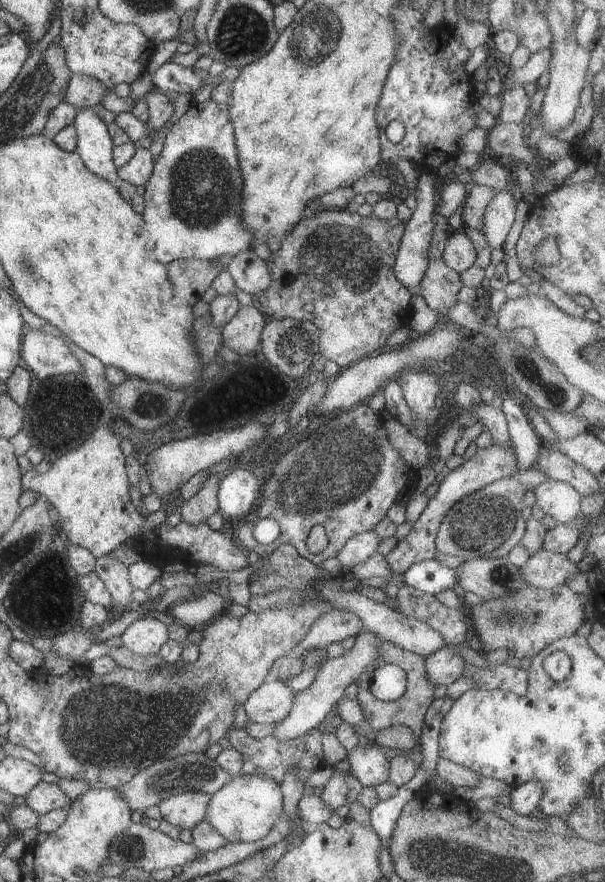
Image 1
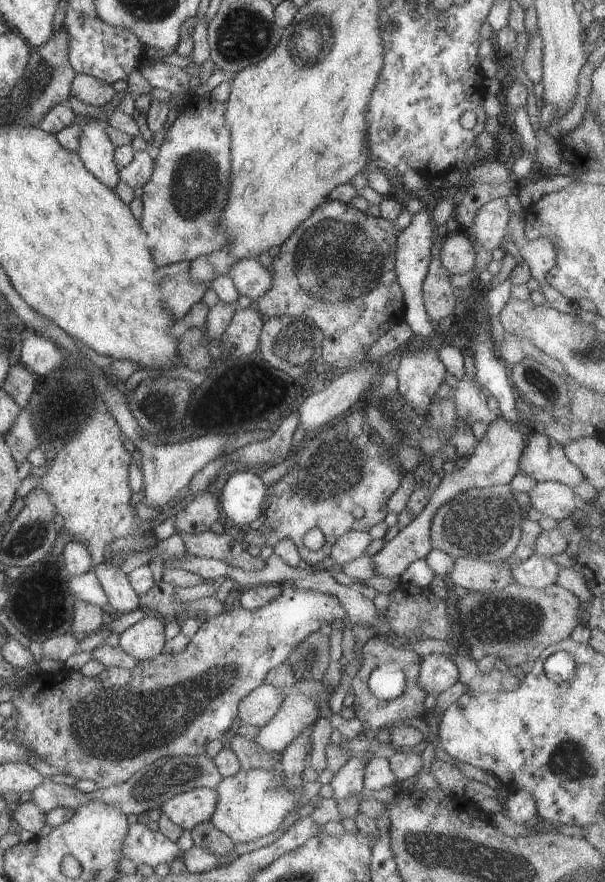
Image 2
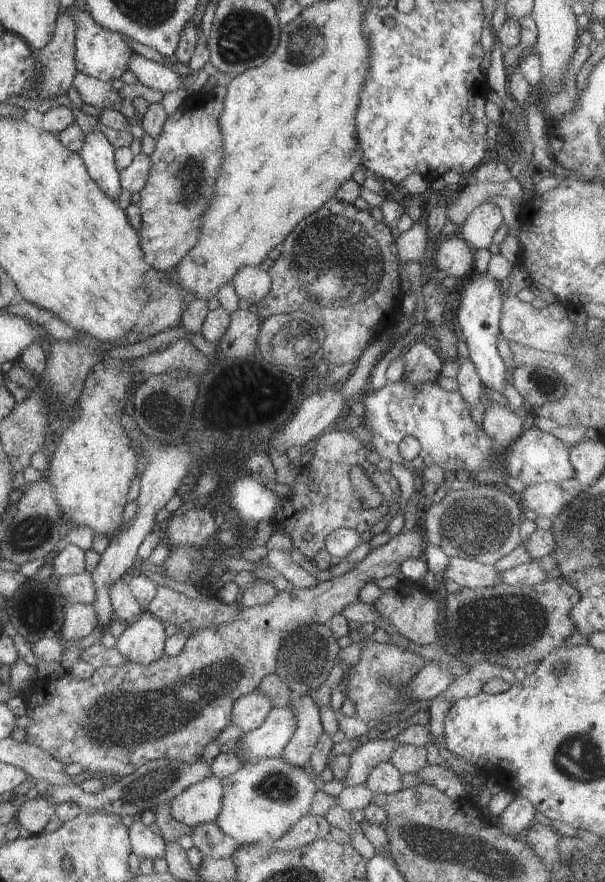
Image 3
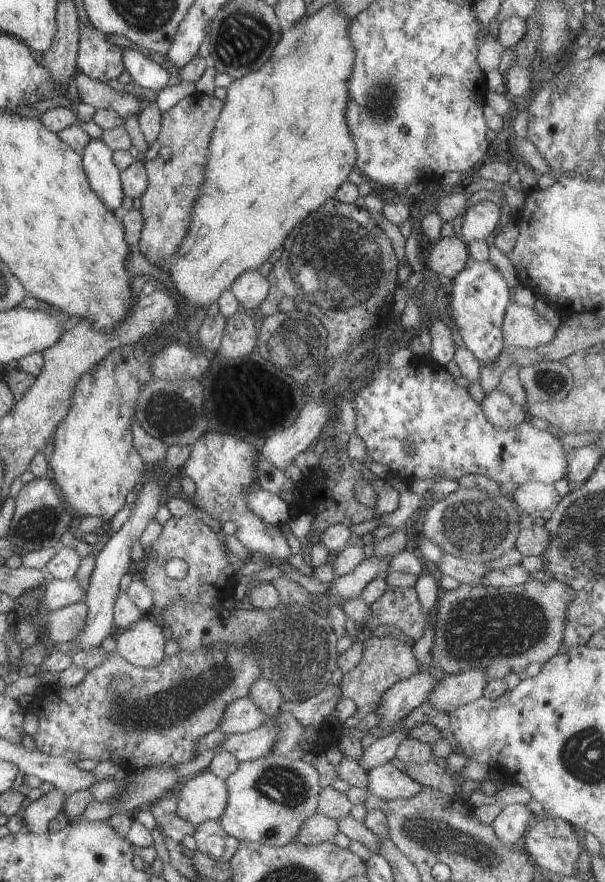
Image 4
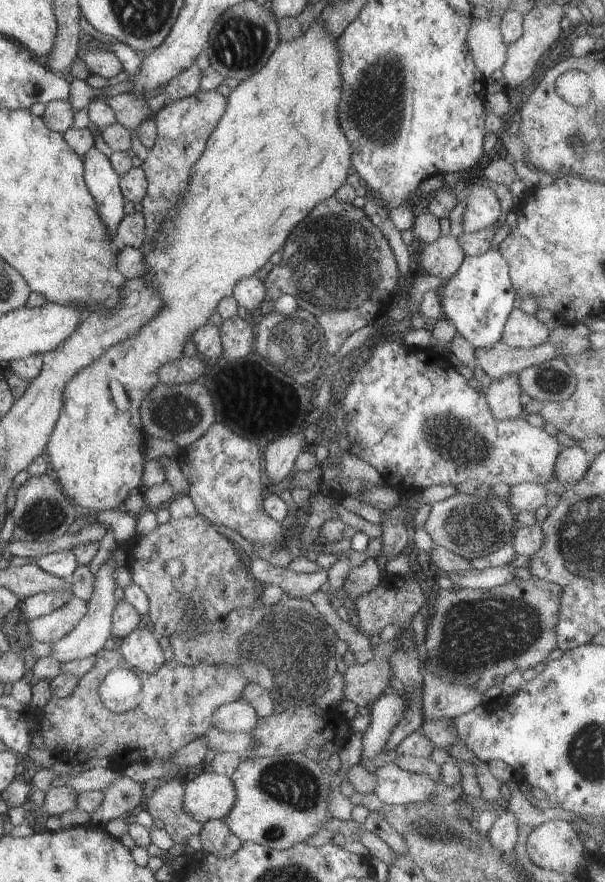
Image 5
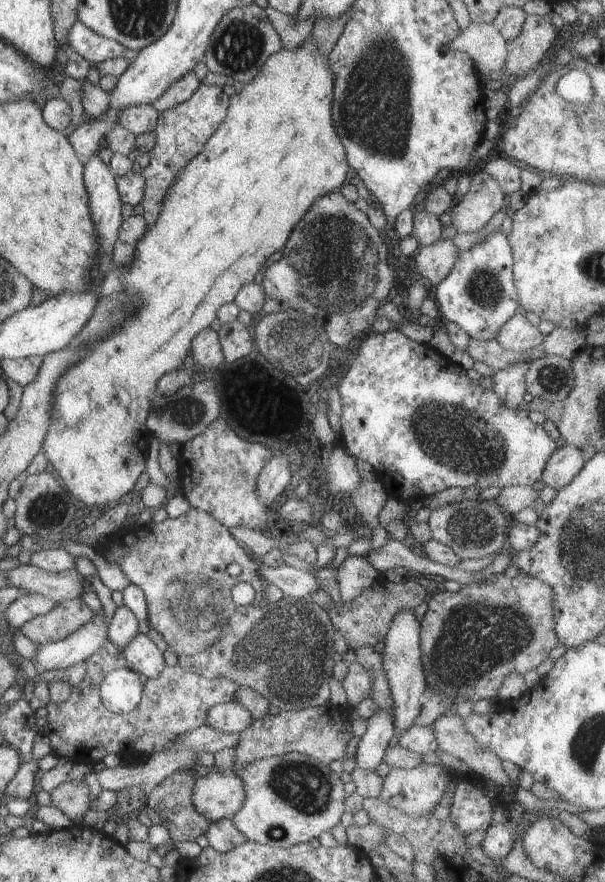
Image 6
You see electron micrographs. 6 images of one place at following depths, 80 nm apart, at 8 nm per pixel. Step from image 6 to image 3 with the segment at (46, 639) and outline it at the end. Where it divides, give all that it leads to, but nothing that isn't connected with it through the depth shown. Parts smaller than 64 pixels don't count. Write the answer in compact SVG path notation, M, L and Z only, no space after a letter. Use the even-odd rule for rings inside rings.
M72 603L66 607L63 637L68 642L82 639L96 630L96 610L90 603Z

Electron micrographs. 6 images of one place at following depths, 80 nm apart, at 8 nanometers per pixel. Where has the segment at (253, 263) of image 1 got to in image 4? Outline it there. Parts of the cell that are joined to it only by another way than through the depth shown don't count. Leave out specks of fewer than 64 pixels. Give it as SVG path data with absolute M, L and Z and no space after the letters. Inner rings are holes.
M248 270L234 280L231 292L240 305L250 313L256 313L266 296L269 296L269 278L260 274L258 270Z

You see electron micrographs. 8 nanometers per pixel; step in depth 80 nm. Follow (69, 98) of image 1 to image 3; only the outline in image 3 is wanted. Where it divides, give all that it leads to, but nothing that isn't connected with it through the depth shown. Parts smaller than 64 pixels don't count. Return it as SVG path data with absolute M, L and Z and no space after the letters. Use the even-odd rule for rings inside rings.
M77 73L73 85L80 94L82 101L98 108L98 110L104 111L118 107L121 101L118 92L115 91L110 82L103 82L86 74Z

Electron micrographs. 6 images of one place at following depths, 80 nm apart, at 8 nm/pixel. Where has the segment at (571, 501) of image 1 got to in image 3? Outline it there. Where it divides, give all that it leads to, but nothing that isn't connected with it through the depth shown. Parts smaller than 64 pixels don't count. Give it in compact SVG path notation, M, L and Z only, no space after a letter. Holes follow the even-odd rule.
M552 482L527 485L517 498L523 511L532 510L538 517L549 518L558 516L571 499L558 483Z

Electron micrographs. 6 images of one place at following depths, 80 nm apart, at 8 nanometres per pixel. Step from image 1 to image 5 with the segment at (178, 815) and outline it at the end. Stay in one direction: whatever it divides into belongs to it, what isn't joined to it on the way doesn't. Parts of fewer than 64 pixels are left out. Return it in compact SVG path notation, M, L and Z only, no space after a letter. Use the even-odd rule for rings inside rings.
M207 768L194 780L186 781L182 806L198 822L223 820L234 806L236 790L230 777Z

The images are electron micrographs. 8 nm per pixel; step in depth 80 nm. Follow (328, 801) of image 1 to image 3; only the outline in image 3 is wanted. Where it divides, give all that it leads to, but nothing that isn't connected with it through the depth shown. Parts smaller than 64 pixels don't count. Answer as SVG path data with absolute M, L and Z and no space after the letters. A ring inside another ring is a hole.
M393 732L382 738L370 740L366 744L360 744L350 755L350 766L348 766L346 778L340 780L344 788L365 784L370 770L380 762L390 761L390 756L395 752L398 744Z

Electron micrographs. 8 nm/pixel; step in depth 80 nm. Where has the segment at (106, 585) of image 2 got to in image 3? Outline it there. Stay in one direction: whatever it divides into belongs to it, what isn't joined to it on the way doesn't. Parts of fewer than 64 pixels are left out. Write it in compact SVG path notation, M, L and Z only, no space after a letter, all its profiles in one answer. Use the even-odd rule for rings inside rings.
M118 578L110 584L110 606L113 610L113 619L131 624L136 622L143 613L140 602L132 594L130 586Z

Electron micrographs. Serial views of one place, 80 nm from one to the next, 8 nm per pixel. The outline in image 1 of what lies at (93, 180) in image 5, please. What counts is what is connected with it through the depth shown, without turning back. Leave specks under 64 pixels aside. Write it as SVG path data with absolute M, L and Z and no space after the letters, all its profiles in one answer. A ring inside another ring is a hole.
M83 107L74 120L77 146L75 152L92 174L108 182L116 182L117 167L113 162L113 144L103 118L94 107Z

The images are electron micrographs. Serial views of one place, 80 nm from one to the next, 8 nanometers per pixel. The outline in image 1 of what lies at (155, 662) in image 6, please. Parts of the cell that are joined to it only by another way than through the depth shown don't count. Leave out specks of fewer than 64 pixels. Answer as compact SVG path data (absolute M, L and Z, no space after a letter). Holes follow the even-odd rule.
M140 618L122 634L123 647L141 656L159 655L169 640L168 627L156 618Z

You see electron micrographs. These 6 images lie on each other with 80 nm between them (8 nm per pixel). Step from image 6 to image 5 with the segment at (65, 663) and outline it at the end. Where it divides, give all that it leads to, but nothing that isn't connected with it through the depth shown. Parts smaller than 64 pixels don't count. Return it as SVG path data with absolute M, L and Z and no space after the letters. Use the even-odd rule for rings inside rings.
M118 543L118 547L111 551L108 558L101 564L96 576L93 577L94 590L92 590L90 602L87 603L86 614L84 614L80 623L70 634L66 634L65 638L52 644L50 658L54 658L54 660L65 664L72 660L78 660L78 658L94 656L94 654L104 649L106 641L112 636L113 614L117 606L115 590L118 588L115 572L120 566L125 565L125 548L126 544Z

